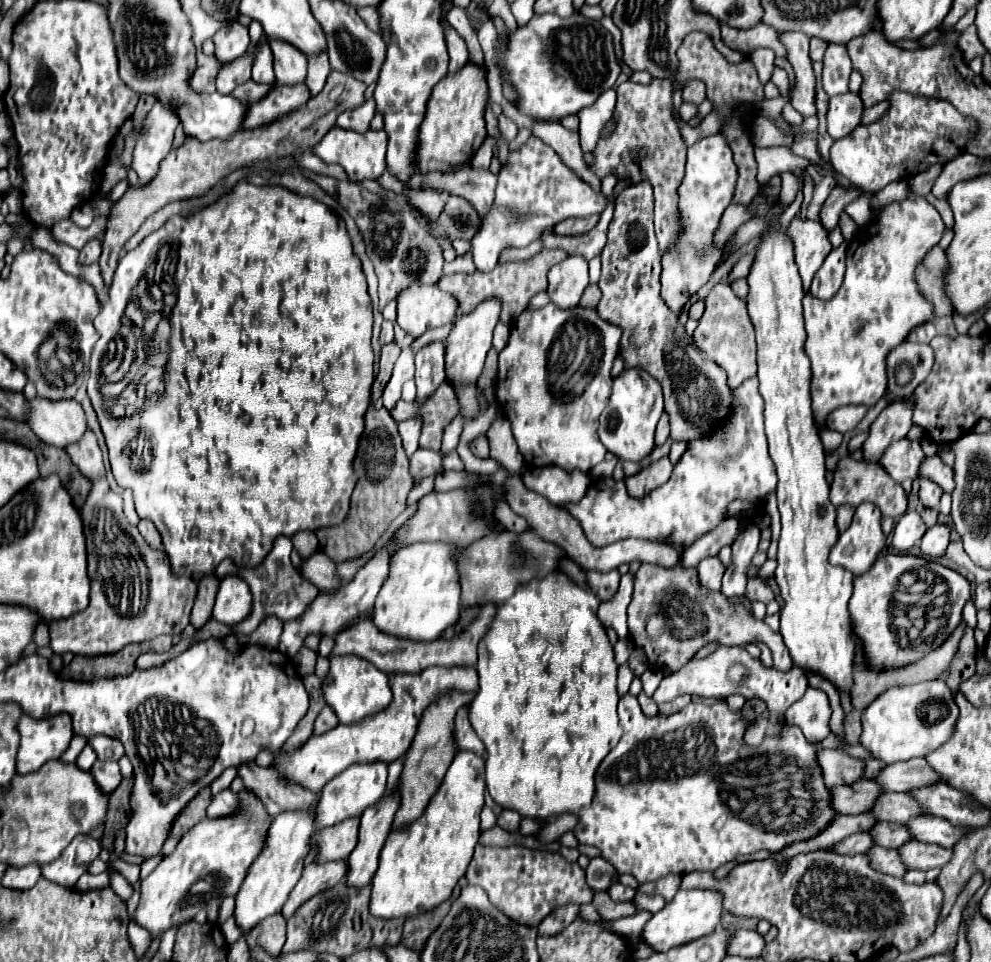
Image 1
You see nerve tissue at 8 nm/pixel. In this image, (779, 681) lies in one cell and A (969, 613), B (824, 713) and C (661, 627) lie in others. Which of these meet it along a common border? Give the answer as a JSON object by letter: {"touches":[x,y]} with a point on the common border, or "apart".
{"A":"apart","B":{"touches":[797,699]},"C":{"touches":[731,646]}}

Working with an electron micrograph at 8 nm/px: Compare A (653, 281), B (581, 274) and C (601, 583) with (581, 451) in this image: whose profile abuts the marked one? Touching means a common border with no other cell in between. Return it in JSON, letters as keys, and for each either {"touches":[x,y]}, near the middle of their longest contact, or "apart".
{"A":{"touches":[614,326]},"B":{"touches":[562,307]},"C":"apart"}

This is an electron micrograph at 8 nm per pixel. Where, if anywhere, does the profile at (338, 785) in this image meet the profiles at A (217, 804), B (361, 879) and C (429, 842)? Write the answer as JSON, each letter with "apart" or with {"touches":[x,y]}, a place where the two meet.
{"A":"apart","B":{"touches":[370,805]},"C":"apart"}

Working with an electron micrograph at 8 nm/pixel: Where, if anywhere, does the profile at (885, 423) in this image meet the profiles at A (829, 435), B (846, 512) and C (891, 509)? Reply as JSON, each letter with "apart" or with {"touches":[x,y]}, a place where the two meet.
{"A":"apart","B":"apart","C":{"touches":[870,461]}}

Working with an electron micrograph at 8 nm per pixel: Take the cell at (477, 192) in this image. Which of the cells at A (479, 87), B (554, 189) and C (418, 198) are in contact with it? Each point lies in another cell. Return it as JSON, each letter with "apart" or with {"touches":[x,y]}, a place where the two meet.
{"A":{"touches":[442,171]},"B":{"touches":[493,198]},"C":{"touches":[429,189]}}

